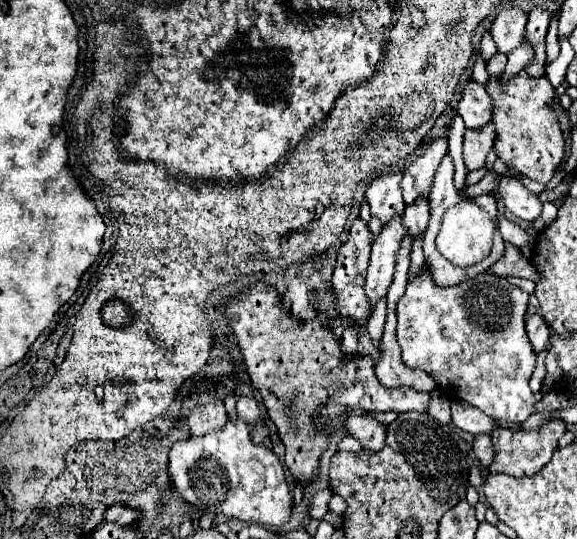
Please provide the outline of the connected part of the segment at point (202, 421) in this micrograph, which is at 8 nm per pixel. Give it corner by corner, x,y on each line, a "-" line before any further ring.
210,402
204,406
194,408
194,412
188,416
188,426
192,436
204,436
214,430
222,430
226,424
226,408
224,402

